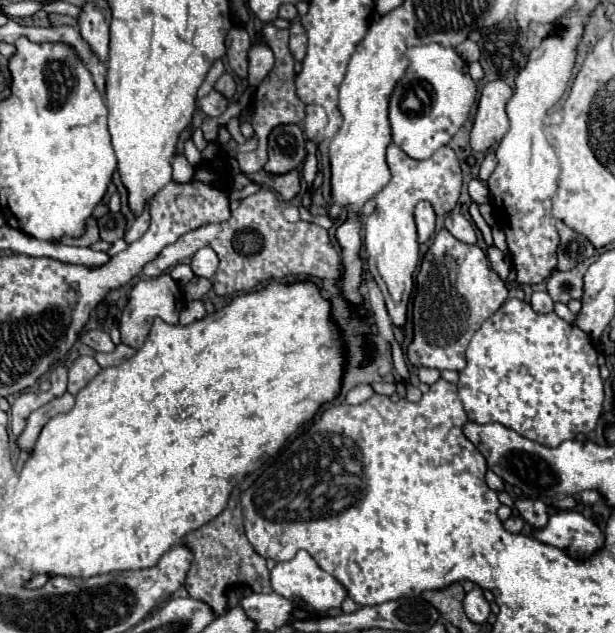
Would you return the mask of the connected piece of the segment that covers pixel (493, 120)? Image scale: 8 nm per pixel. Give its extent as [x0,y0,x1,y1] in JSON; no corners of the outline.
[470,80,512,152]

